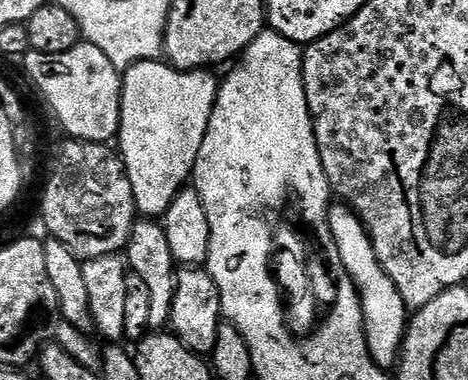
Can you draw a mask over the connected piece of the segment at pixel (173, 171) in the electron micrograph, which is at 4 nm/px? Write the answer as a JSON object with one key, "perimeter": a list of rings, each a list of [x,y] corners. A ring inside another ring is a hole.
{"perimeter":[[[161,60],[151,62],[137,62],[128,70],[124,71],[123,81],[121,84],[121,128],[119,131],[119,154],[125,163],[125,171],[131,180],[131,188],[135,196],[135,204],[137,205],[137,213],[141,218],[152,218],[154,220],[164,219],[167,208],[171,208],[171,204],[175,200],[175,196],[179,196],[179,192],[186,189],[187,183],[193,177],[193,169],[195,168],[195,160],[199,156],[199,148],[203,148],[203,136],[209,127],[211,120],[211,112],[213,105],[217,102],[218,79],[213,79],[208,69],[204,70],[177,70],[174,66],[166,64]]]}

